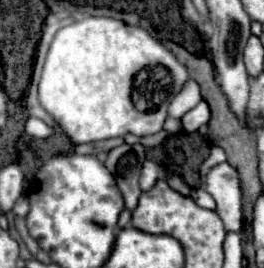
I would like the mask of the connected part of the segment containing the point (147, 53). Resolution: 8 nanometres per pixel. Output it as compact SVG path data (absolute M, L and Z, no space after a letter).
M89 16L55 34L39 82L39 102L73 144L127 132L147 136L163 130L167 108L187 80L187 68L143 28Z

